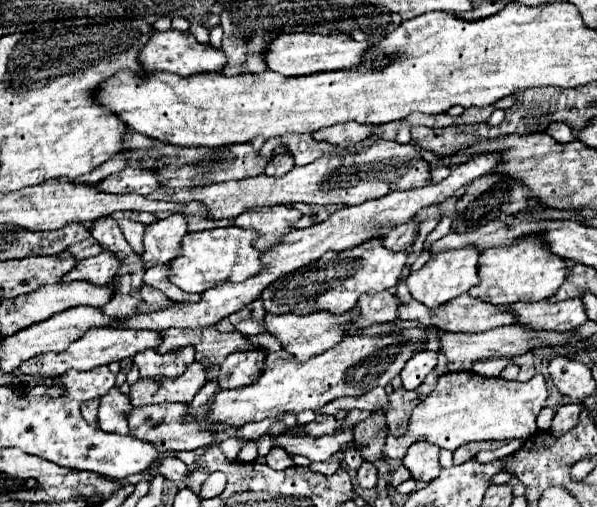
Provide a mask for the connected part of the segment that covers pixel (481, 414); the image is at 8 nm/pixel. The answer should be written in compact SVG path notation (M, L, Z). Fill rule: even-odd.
M448 372L436 384L436 388L414 408L408 432L396 438L386 434L384 458L402 460L410 444L426 440L438 448L454 452L462 444L480 440L512 440L530 438L536 428L536 416L546 406L548 390L542 374L536 374L530 382L486 378L476 372Z

